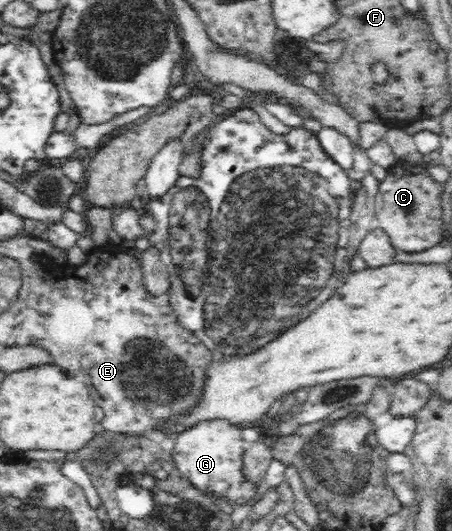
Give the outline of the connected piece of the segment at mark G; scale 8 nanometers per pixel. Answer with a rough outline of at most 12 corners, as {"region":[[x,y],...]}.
{"region":[[198,423],[175,439],[177,469],[234,508],[252,502],[243,429]]}

